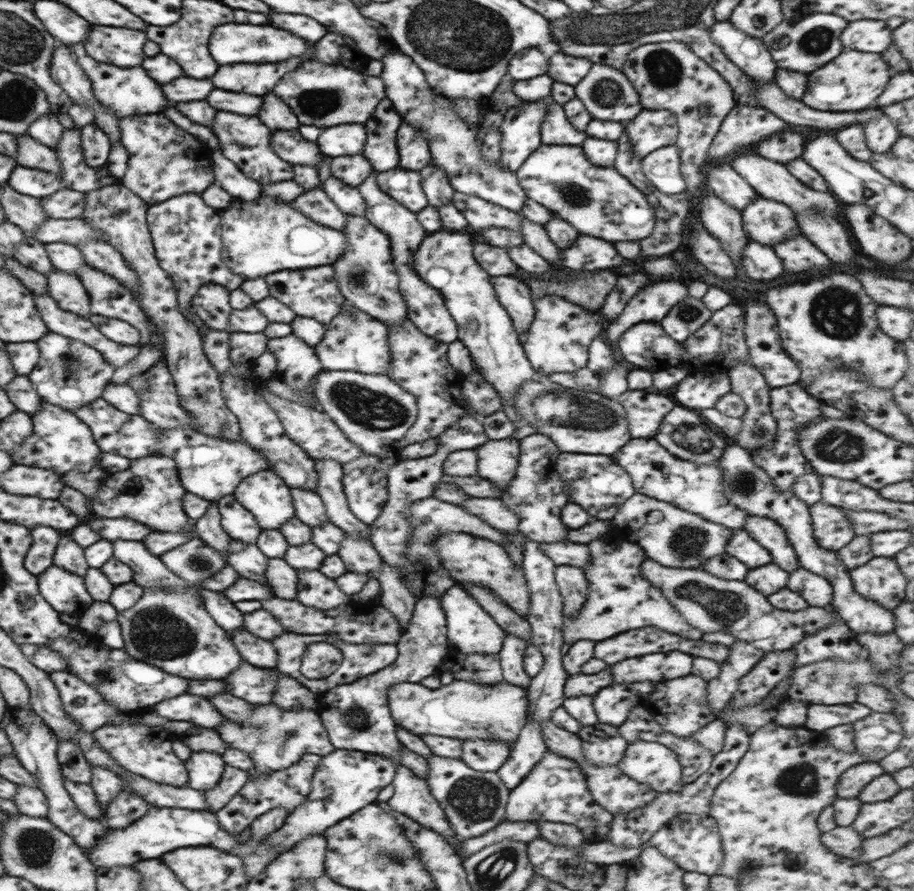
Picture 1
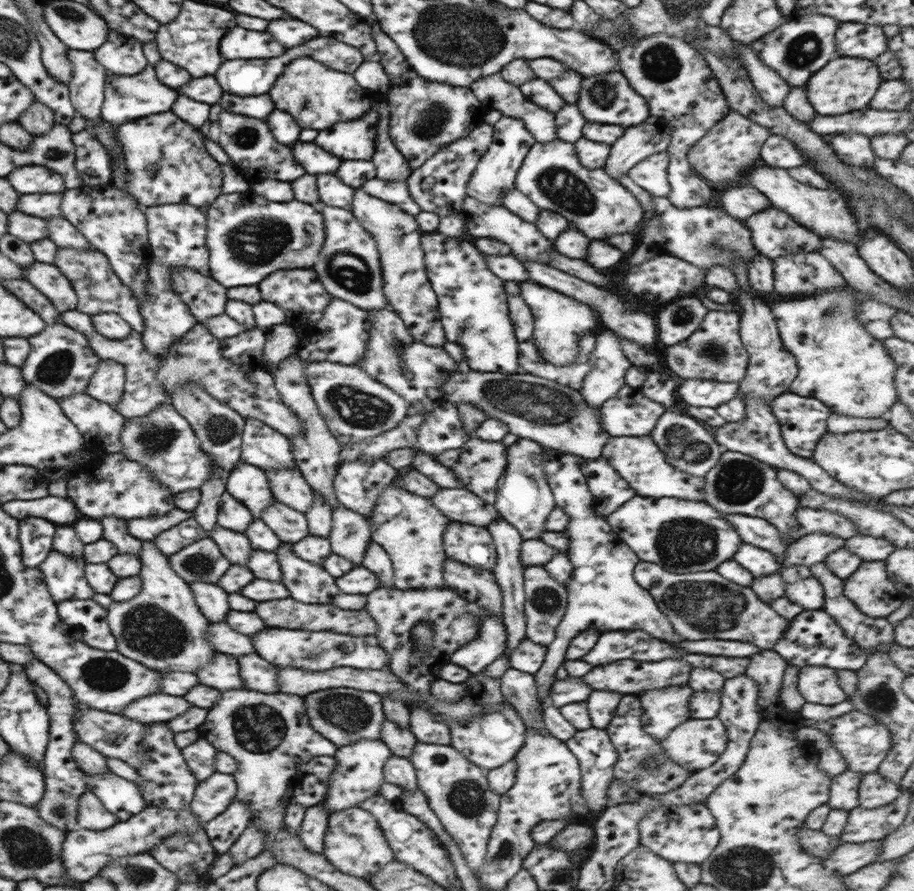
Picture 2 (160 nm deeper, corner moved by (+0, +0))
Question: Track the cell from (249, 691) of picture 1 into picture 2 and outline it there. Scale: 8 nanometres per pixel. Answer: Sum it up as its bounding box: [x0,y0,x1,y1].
[195,654,248,691]

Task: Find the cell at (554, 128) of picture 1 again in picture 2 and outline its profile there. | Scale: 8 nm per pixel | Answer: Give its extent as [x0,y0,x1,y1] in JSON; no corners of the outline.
[469,73,556,143]

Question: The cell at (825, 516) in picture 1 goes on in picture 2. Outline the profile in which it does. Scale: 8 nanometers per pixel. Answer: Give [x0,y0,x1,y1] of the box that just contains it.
[782,532,845,567]

